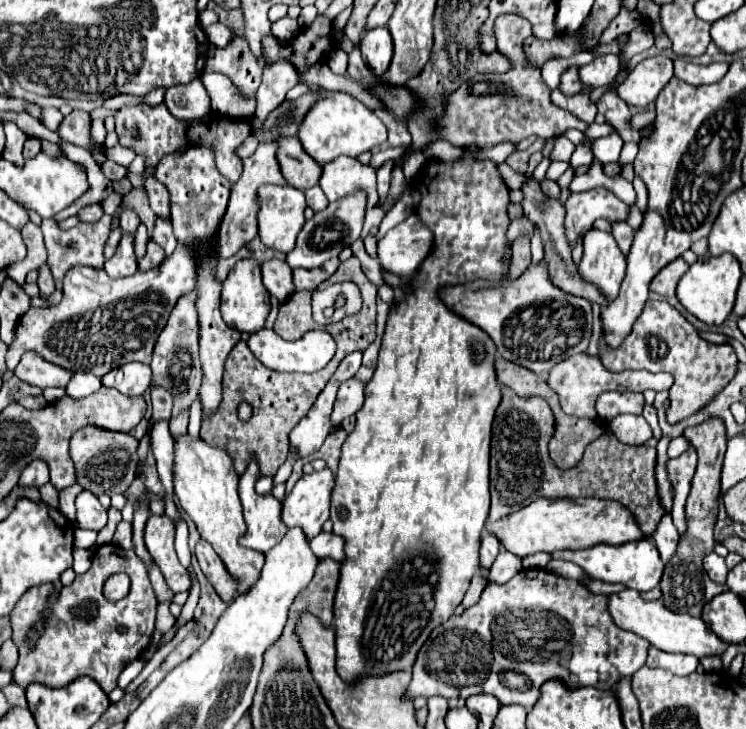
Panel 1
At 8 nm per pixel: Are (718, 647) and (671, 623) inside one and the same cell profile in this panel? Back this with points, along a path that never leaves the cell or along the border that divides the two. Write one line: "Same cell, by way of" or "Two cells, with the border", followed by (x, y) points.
Same cell, by way of (695, 637)

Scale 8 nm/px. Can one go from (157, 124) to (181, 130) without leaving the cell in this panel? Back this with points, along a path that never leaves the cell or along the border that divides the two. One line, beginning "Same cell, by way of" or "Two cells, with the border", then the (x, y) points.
Same cell, by way of (170, 123)

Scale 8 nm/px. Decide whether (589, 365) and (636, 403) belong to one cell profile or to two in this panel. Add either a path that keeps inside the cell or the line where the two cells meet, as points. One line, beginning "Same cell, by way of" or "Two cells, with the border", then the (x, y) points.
Two cells, with the border (597, 419), (595, 403), (596, 400), (604, 392), (630, 391), (642, 393)

